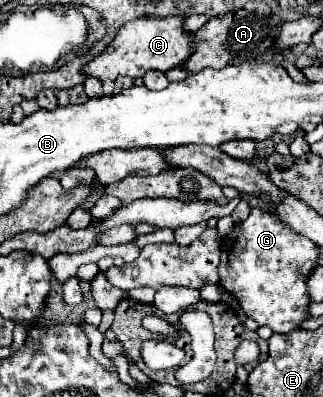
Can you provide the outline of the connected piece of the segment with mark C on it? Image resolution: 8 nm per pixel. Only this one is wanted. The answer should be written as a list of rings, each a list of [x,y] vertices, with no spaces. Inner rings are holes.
[[[178,16],[168,18],[138,18],[128,24],[124,24],[114,38],[114,42],[92,62],[88,62],[82,68],[84,76],[94,76],[102,82],[116,80],[118,76],[130,76],[130,78],[142,78],[150,70],[166,72],[170,68],[176,68],[180,62],[184,62],[192,54],[192,40],[190,34],[182,30],[184,20]]]

